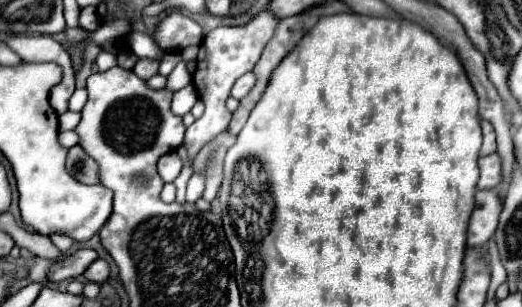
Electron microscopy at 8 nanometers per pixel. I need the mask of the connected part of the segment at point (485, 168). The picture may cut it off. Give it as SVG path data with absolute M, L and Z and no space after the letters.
M492 153L490 157L482 157L478 159L478 167L480 167L480 179L476 189L494 189L498 185L498 179L502 179L502 171L500 171L500 159L496 153Z

